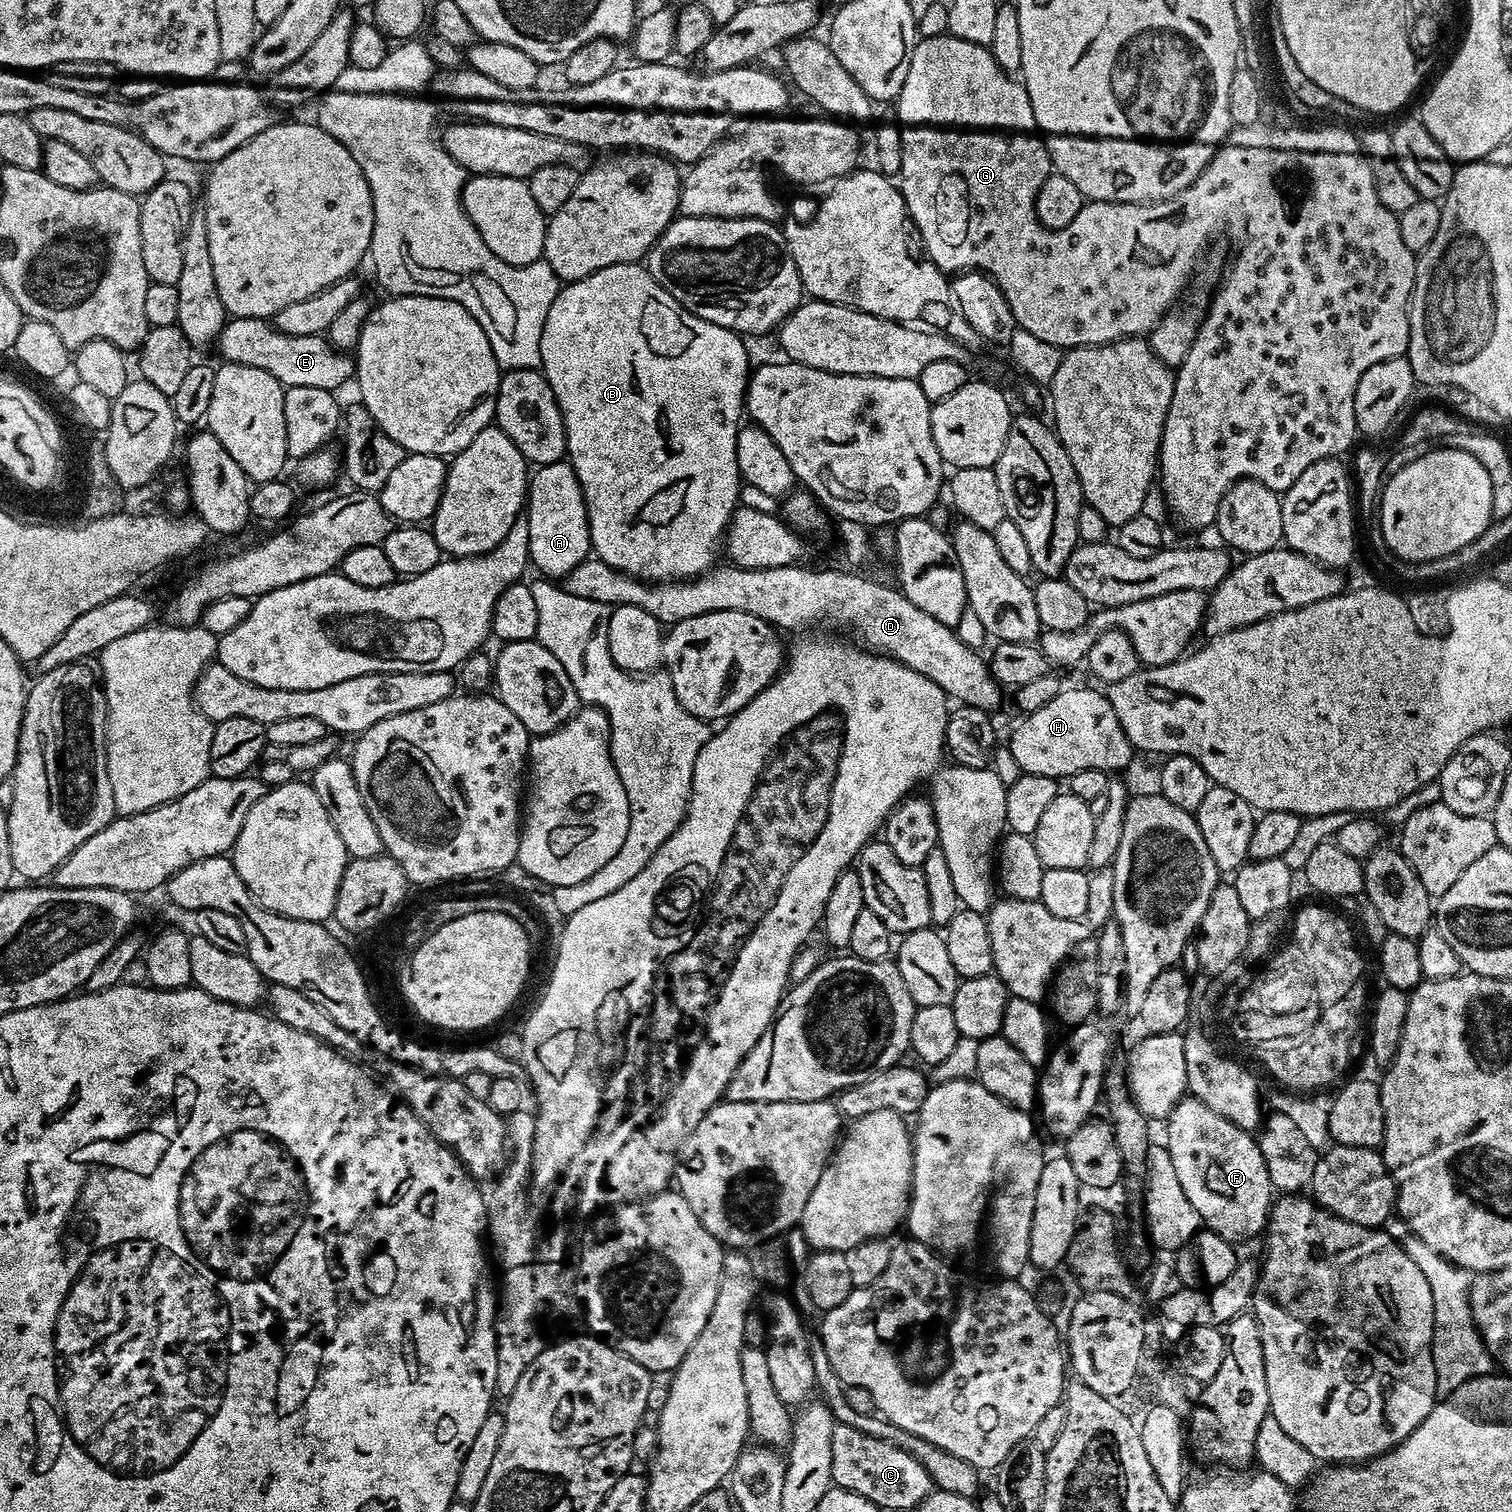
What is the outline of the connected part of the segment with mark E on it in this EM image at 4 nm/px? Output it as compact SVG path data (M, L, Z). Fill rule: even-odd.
M237 316L225 323L220 332L218 349L224 355L223 359L229 364L254 366L258 370L266 370L266 374L274 377L285 388L294 386L318 386L327 392L340 390L344 383L351 381L354 376L354 360L347 351L333 348L324 336L287 336L278 330L275 323L254 316Z

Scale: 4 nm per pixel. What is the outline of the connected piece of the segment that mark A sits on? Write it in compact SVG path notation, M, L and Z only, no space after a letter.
M560 461L545 464L533 471L529 477L529 486L526 493L526 519L530 530L529 561L534 568L538 568L541 575L558 580L577 568L591 553L591 536L589 534L588 509L585 506L584 492L577 480L577 474L571 463Z

